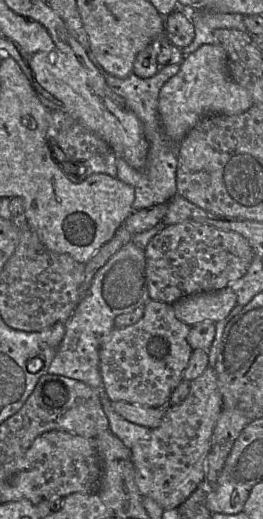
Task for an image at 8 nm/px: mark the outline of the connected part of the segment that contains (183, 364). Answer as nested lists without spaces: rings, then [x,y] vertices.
[[[150,299],[143,310],[143,317],[136,324],[114,328],[100,348],[103,391],[112,402],[166,407],[173,390],[183,380],[193,351],[187,341],[191,327],[176,317],[172,304]]]

